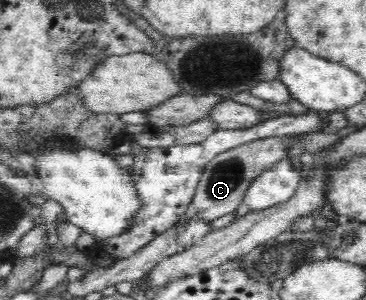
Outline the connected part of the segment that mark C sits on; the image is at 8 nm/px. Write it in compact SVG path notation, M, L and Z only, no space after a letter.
M286 136L266 138L250 142L234 149L220 153L206 167L201 175L195 196L190 202L185 215L190 217L197 213L197 217L206 221L214 220L234 211L236 205L242 203L249 183L260 172L270 168L274 161L284 158Z

